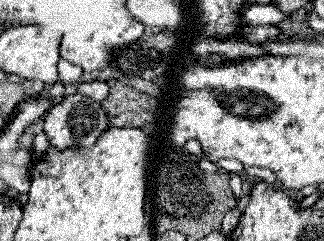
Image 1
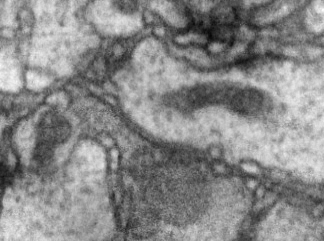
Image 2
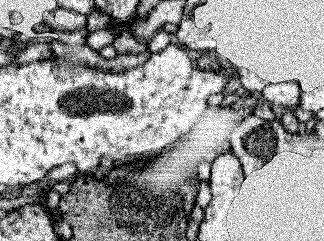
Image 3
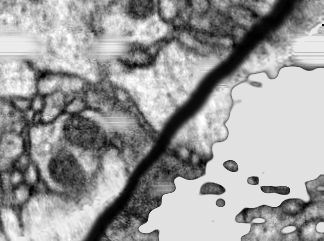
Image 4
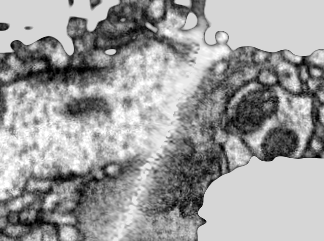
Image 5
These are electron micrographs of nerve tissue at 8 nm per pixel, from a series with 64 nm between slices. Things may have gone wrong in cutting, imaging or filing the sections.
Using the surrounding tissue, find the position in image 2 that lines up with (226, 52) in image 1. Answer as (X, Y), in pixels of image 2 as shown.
(239, 54)

